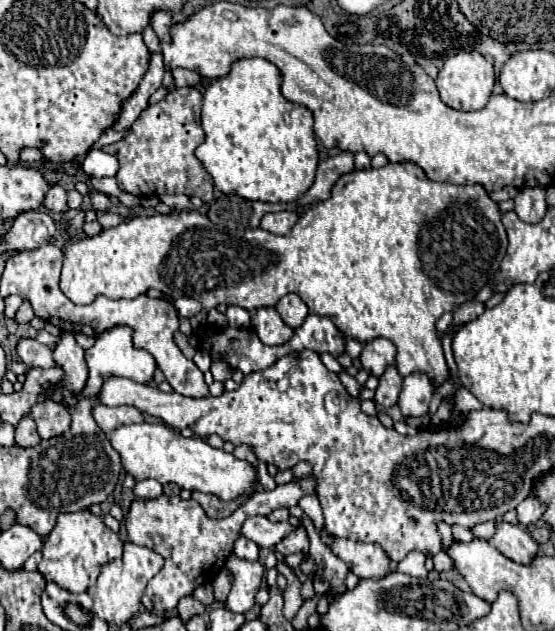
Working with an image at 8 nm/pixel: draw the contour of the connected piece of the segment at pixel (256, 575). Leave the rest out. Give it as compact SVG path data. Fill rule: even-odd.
M233 554L227 560L233 576L233 588L225 600L225 608L235 614L245 614L255 604L255 592L259 590L265 568L259 562L241 560Z

